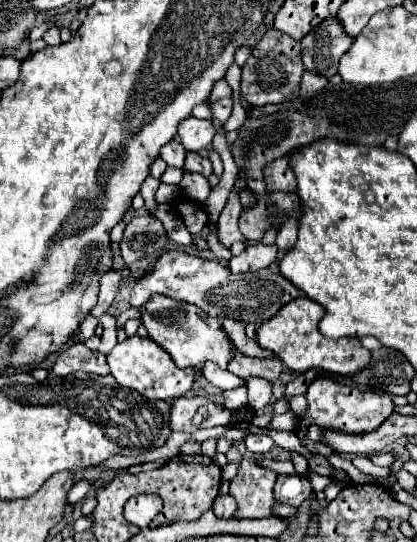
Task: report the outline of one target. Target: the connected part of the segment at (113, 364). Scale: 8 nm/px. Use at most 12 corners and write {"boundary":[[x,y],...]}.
{"boundary":[[150,338],[106,356],[120,386],[148,400],[180,398],[194,368],[178,368]]}

